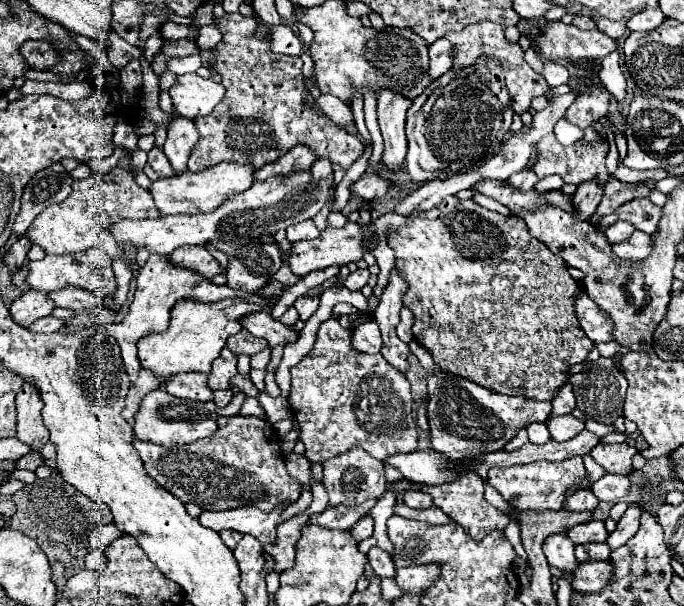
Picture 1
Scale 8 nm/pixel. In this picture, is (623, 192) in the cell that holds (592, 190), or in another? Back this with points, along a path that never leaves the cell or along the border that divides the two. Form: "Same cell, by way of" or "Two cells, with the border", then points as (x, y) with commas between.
Two cells, with the border (589, 220), (589, 218), (591, 218), (591, 216), (593, 216), (593, 214), (596, 212), (596, 209), (600, 206), (604, 194), (603, 184)

